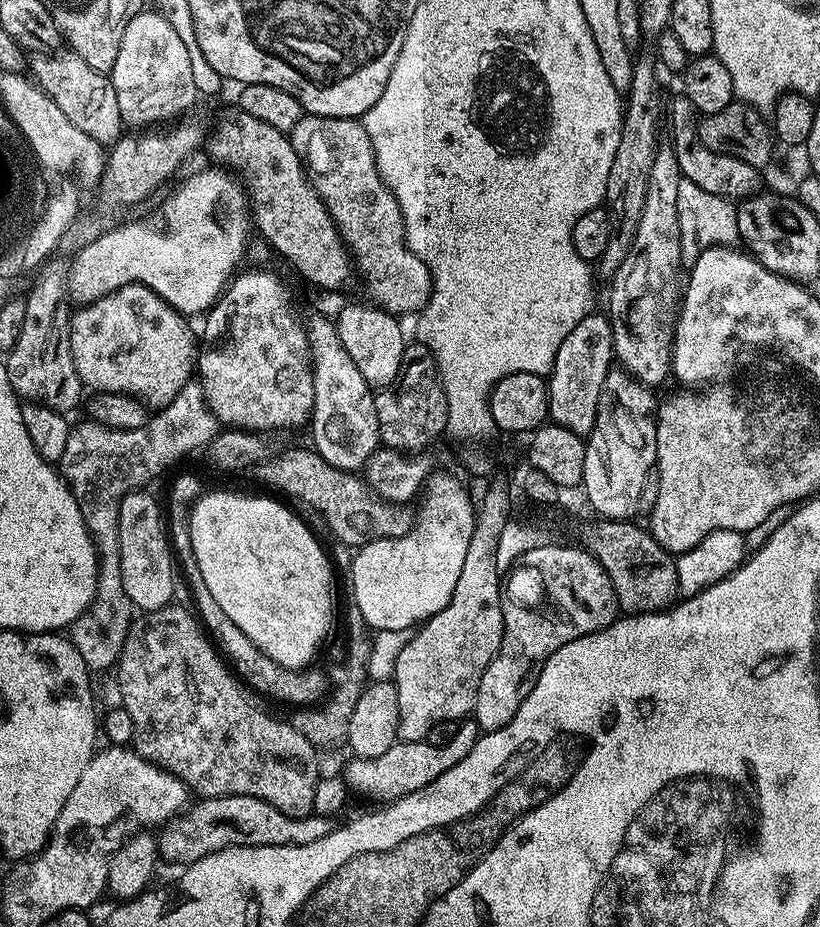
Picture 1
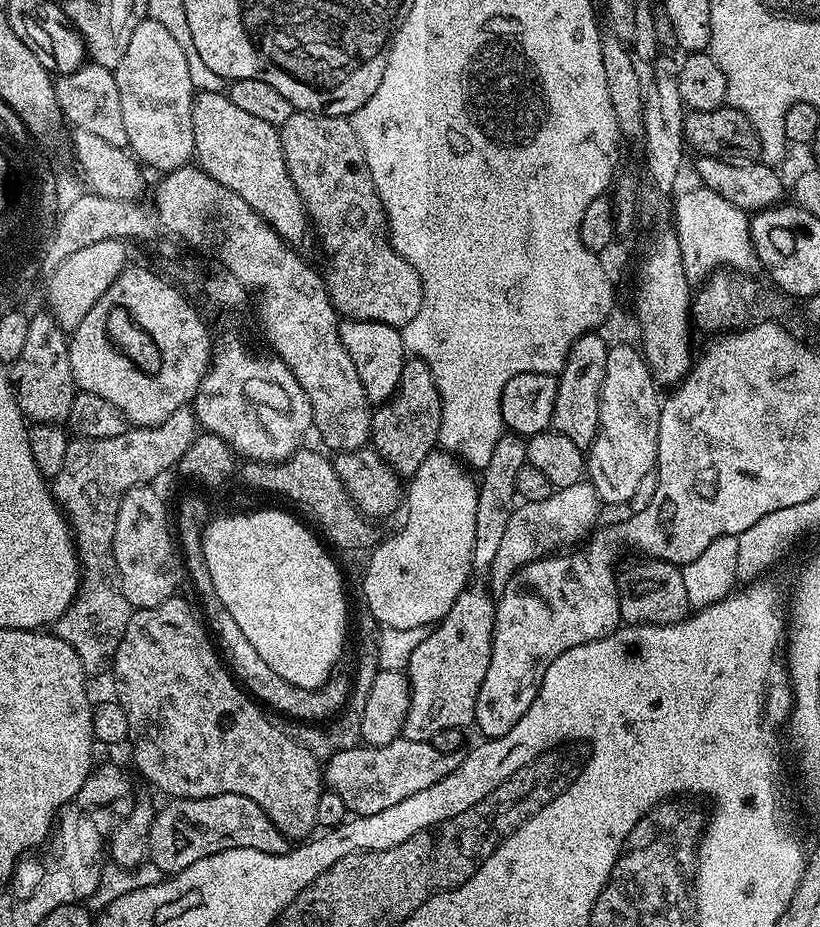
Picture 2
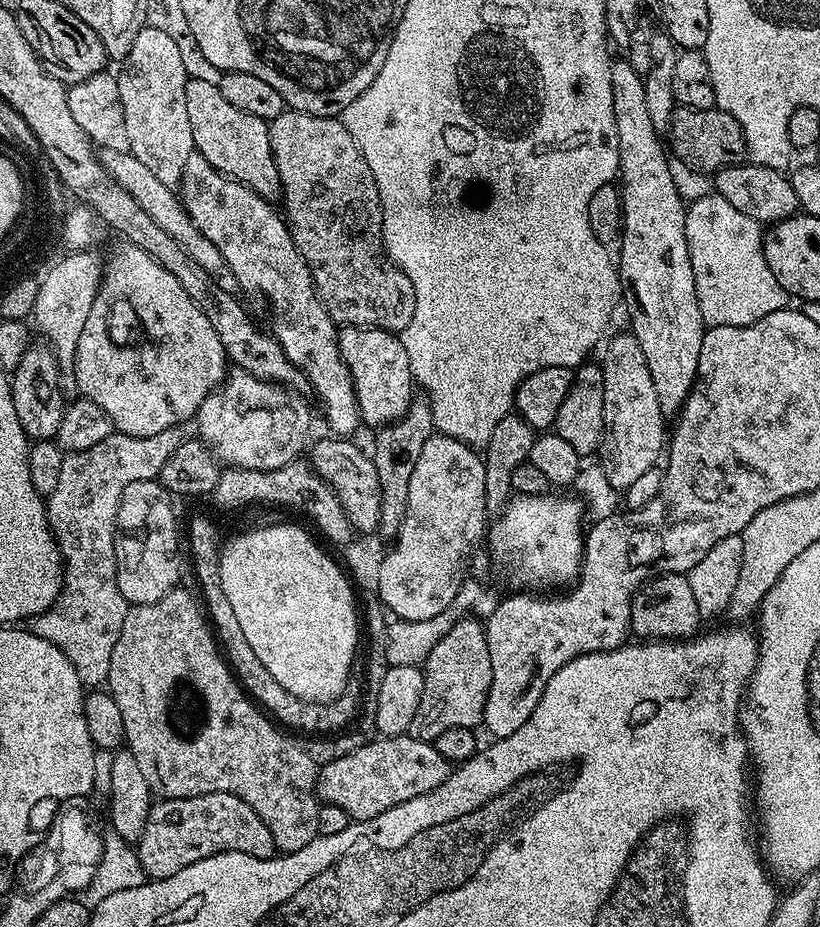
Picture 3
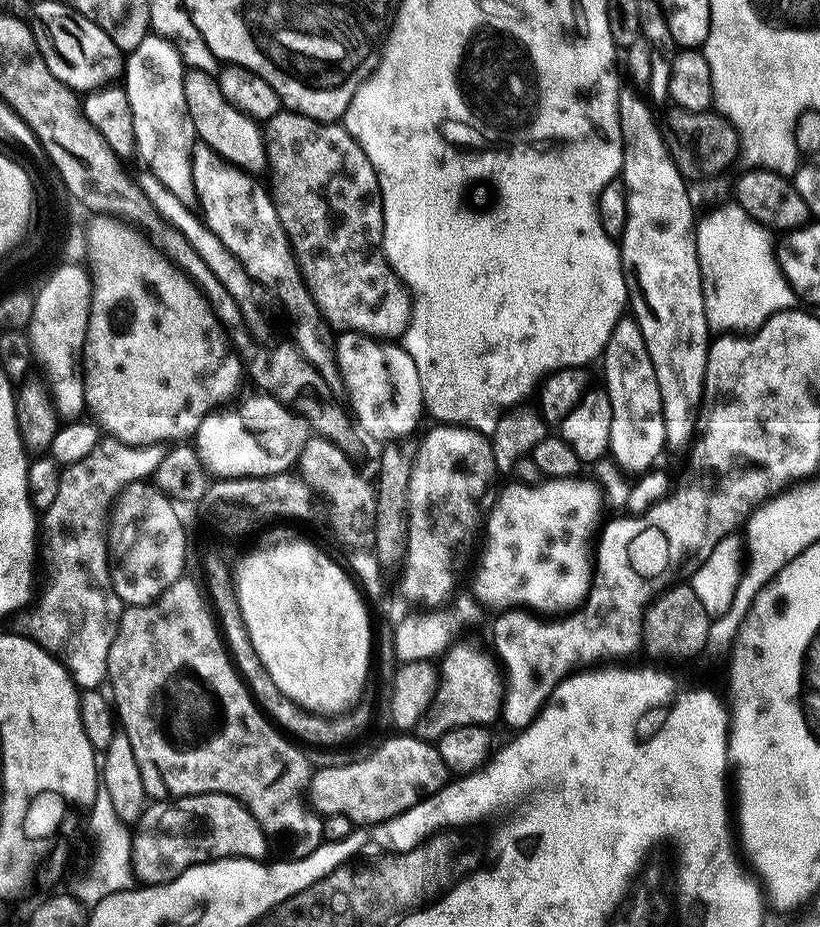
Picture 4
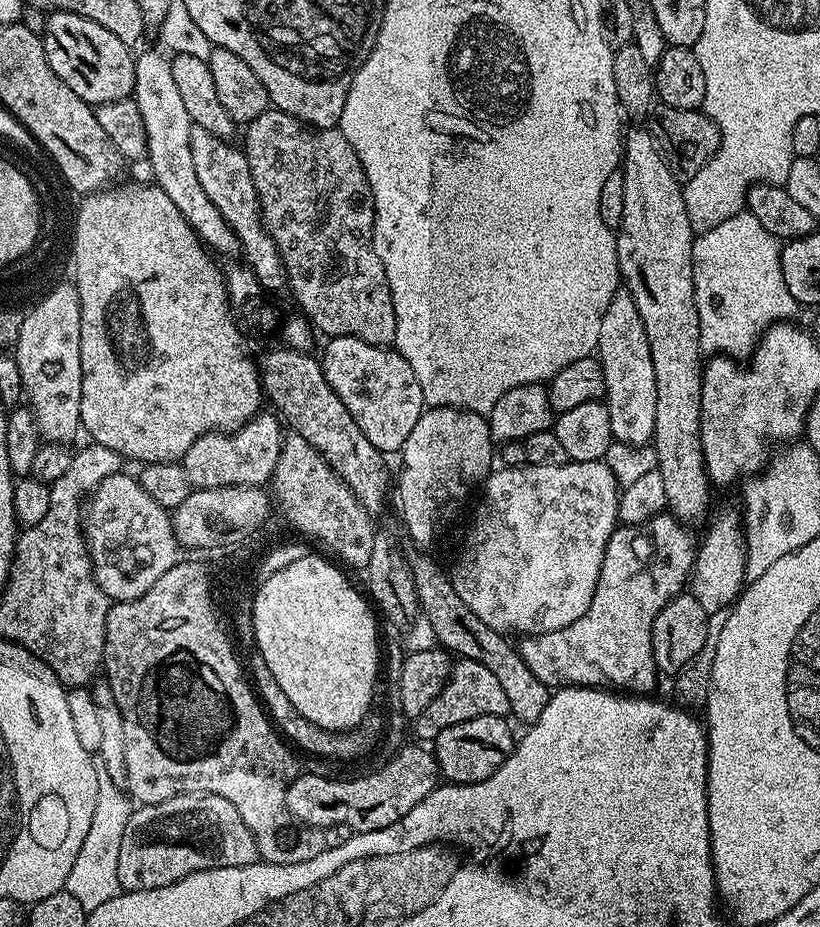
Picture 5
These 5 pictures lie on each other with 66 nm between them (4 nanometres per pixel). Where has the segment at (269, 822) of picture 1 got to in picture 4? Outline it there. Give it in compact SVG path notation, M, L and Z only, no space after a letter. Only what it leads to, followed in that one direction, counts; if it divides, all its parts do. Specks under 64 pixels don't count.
M203 792L200 796L192 796L192 804L200 804L200 816L212 816L212 820L208 820L208 832L204 832L204 836L192 836L192 840L188 840L188 836L160 836L152 824L156 824L156 816L164 816L164 808L159 808L157 804L156 812L144 808L139 816L144 828L134 828L131 833L132 875L141 885L165 884L178 878L178 874L190 866L209 864L211 860L267 857L264 855L270 849L270 841L245 804L240 804L224 792Z

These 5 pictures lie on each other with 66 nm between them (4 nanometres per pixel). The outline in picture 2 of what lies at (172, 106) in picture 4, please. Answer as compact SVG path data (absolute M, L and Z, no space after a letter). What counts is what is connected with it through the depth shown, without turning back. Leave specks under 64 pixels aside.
M145 18L131 35L130 46L115 68L118 99L122 102L122 123L126 126L127 147L141 165L149 164L160 174L167 174L189 163L194 156L194 130L192 129L192 98L194 89L191 84L186 54L174 40L173 35L157 21Z

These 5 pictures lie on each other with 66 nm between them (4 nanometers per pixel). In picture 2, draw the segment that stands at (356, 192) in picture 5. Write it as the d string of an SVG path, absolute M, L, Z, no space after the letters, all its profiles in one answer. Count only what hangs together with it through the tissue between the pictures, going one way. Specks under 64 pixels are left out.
M293 111L292 116L279 125L278 131L286 170L308 211L311 227L320 235L320 248L328 259L328 272L323 273L323 278L337 313L349 320L373 320L404 329L422 306L422 282L414 266L396 253L388 238L388 219L376 193L374 178L366 166L362 146L352 129L351 119Z

